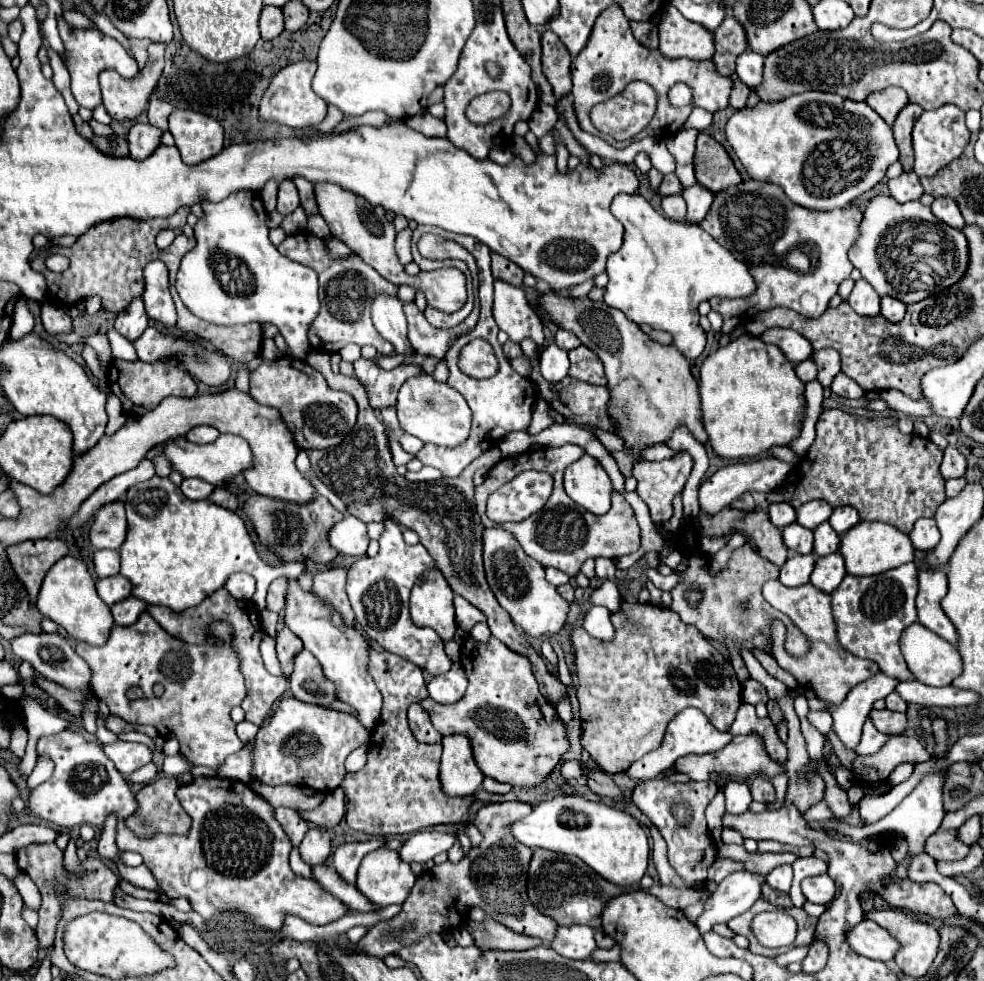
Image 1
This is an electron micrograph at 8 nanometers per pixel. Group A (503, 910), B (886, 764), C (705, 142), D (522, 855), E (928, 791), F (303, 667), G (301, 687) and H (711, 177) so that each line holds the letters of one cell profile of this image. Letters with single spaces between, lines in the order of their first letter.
A D
B
C H
E
F G

